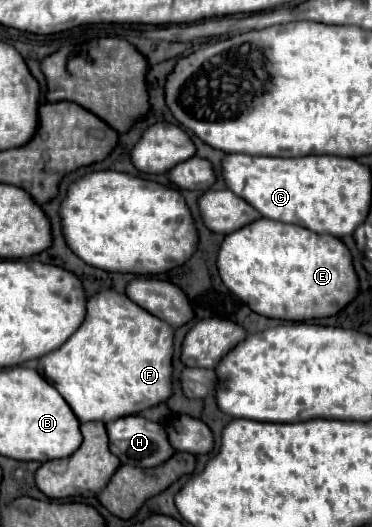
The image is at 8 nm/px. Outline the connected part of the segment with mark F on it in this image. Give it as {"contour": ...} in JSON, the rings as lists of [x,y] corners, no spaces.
{"contour":[[[106,290],[88,300],[88,312],[84,324],[72,338],[58,350],[40,358],[38,372],[62,394],[80,422],[110,422],[128,414],[142,412],[166,402],[172,396],[172,354],[174,354],[174,330],[164,320],[152,316],[128,296]]]}

